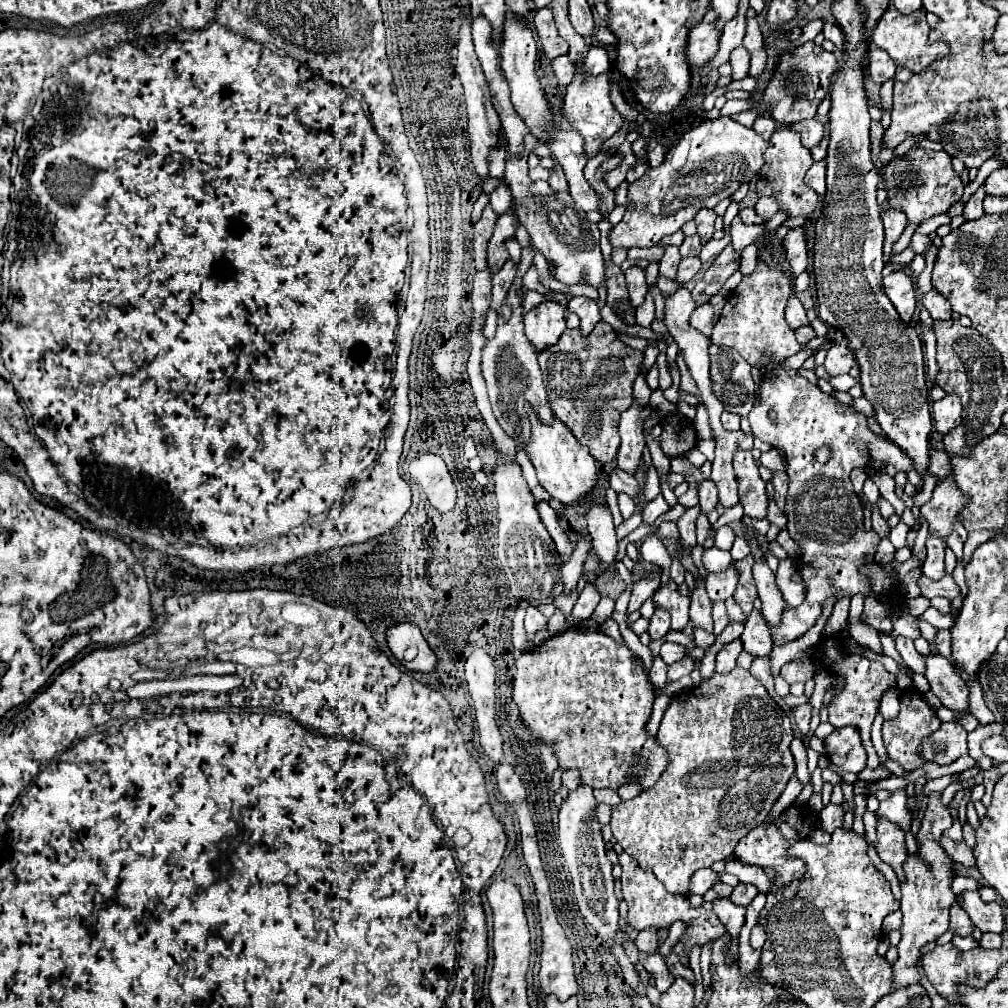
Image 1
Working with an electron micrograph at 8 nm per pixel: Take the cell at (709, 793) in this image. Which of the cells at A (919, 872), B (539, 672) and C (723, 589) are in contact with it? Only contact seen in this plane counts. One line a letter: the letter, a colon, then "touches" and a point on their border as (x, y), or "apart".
A: apart
B: touches (665, 768)
C: apart

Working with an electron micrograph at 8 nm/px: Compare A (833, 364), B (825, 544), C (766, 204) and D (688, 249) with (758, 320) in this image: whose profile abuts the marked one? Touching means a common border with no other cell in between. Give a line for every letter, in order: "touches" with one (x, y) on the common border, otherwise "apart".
A: apart
B: touches (768, 363)
C: apart
D: apart

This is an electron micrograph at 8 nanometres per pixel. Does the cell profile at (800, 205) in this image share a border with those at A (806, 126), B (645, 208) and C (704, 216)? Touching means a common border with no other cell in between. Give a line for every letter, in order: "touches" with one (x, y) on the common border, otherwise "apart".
A: touches (800, 137)
B: touches (764, 161)
C: apart

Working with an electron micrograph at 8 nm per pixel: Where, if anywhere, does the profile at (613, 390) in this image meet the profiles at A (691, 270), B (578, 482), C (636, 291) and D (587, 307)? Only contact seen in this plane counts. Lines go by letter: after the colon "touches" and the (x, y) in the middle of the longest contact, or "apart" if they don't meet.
A: apart
B: touches (576, 439)
C: apart
D: touches (591, 332)

